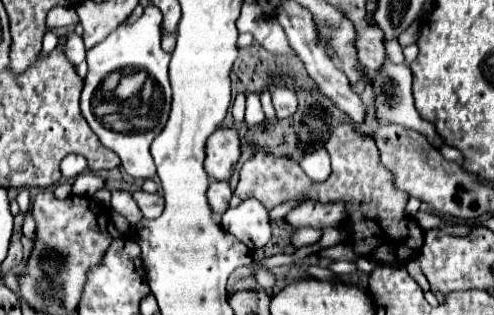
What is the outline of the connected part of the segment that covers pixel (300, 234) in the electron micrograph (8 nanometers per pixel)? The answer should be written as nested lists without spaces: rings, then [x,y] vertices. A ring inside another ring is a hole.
[[[301,227],[301,229],[293,229],[291,233],[291,245],[295,249],[301,249],[305,245],[313,245],[321,239],[321,231],[319,229],[307,229],[307,227]]]

